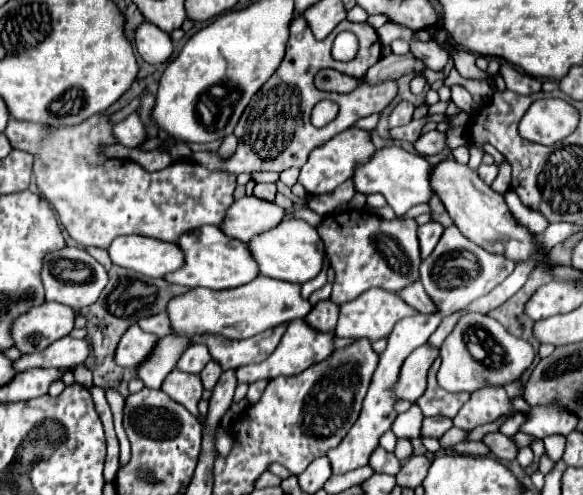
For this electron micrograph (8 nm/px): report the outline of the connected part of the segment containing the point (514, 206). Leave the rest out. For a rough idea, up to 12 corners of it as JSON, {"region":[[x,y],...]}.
{"region":[[514,191],[504,197],[514,218],[531,233],[549,226],[540,212],[525,207]]}

